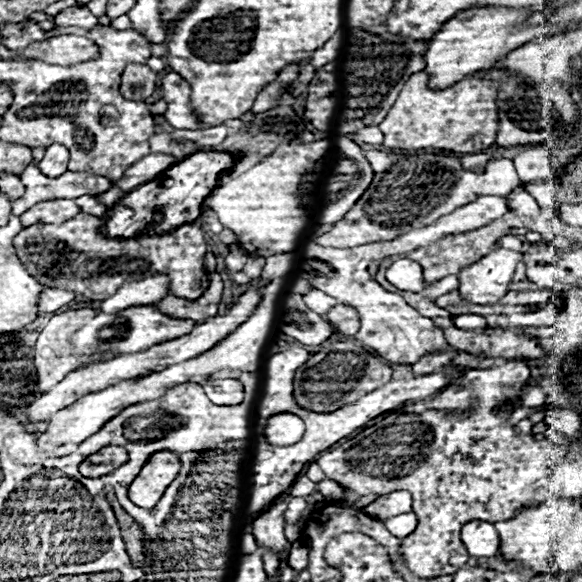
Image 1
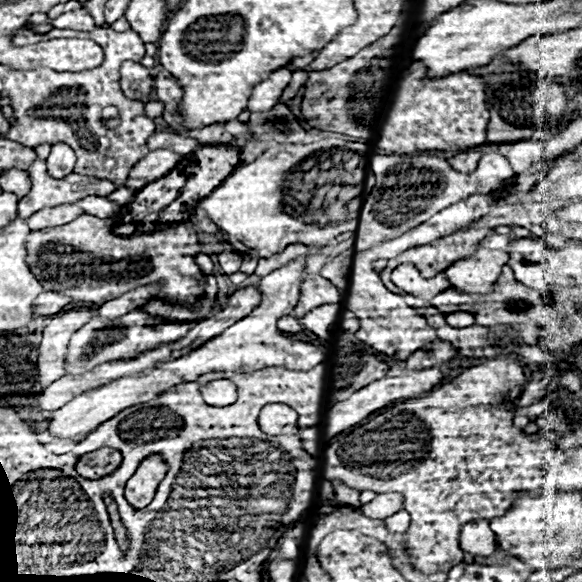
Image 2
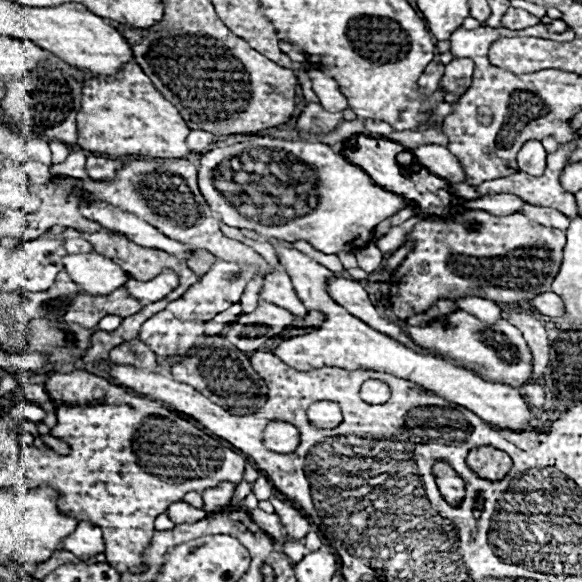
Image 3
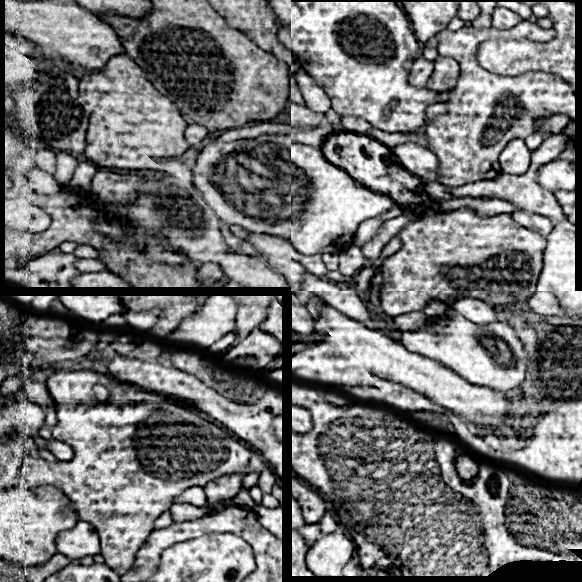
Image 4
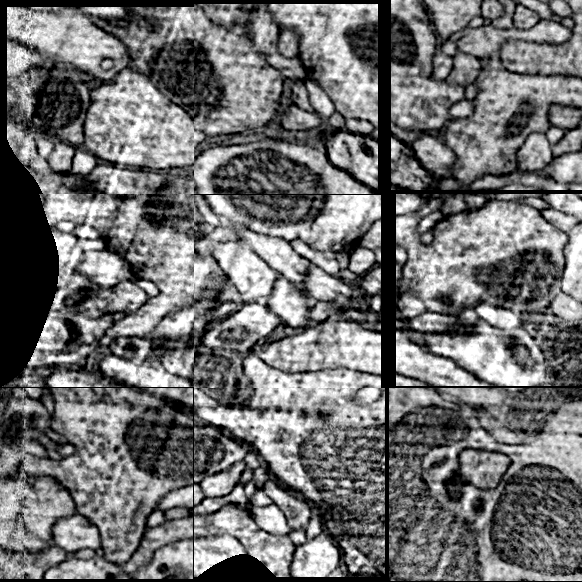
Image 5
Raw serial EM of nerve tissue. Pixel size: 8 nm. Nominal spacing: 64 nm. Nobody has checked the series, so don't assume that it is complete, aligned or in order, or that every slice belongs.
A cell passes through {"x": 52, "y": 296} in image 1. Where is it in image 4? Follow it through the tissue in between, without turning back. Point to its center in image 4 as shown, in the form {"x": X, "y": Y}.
{"x": 544, "y": 303}

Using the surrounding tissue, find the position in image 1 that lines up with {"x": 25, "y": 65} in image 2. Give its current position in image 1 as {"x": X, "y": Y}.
{"x": 22, "y": 64}

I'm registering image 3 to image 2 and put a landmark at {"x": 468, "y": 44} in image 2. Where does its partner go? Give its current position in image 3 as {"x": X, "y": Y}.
{"x": 88, "y": 50}

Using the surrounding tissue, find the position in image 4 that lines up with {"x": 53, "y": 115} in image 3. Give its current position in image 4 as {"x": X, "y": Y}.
{"x": 61, "y": 128}

